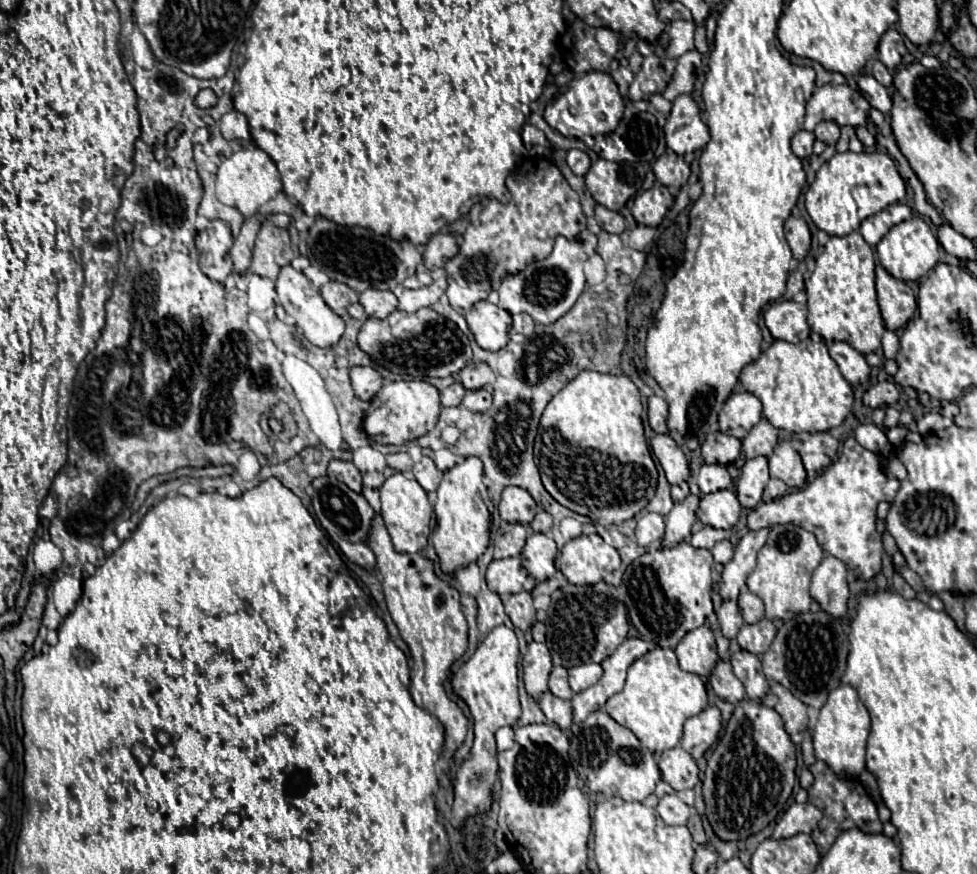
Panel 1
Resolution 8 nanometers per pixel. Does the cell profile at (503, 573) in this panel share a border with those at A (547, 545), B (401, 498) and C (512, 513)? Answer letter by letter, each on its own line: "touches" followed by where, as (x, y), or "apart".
A: touches (527, 570)
B: apart
C: apart

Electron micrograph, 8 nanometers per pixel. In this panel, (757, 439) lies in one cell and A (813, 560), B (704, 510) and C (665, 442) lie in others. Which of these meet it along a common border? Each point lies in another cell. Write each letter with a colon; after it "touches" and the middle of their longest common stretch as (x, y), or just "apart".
A: apart
B: apart
C: apart

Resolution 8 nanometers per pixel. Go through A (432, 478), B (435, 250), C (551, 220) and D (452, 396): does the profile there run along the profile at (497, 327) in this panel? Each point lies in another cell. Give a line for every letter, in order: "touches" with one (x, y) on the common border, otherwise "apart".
A: apart
B: apart
C: touches (480, 300)
D: apart

